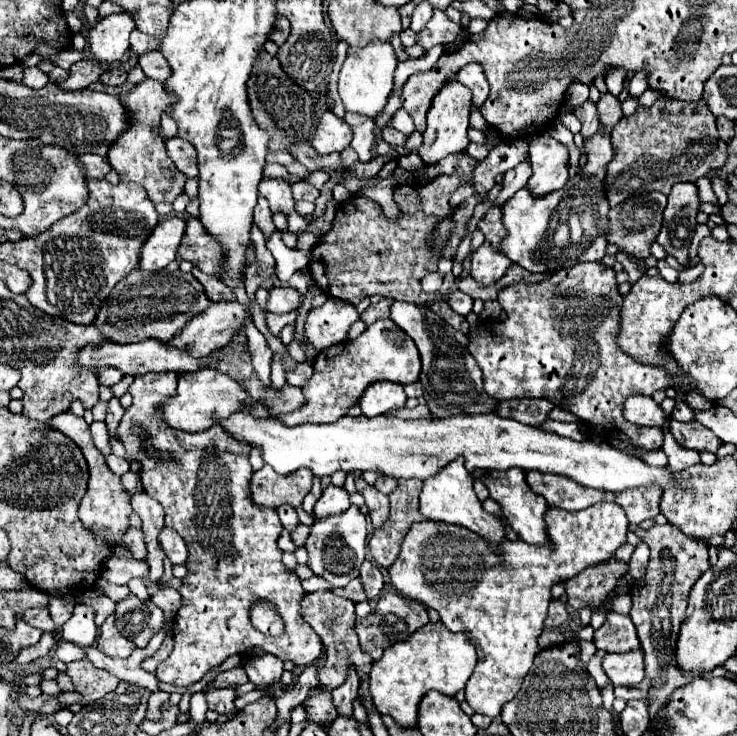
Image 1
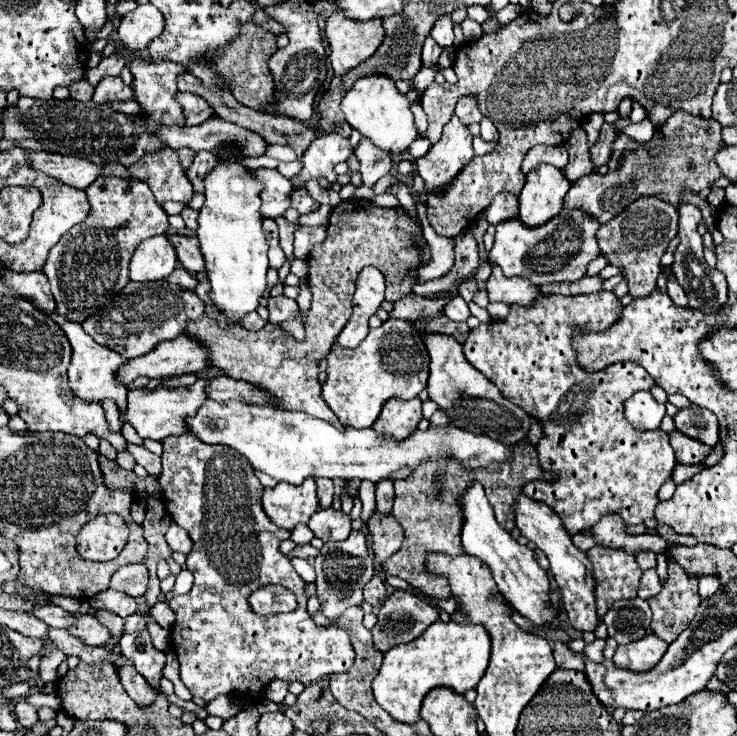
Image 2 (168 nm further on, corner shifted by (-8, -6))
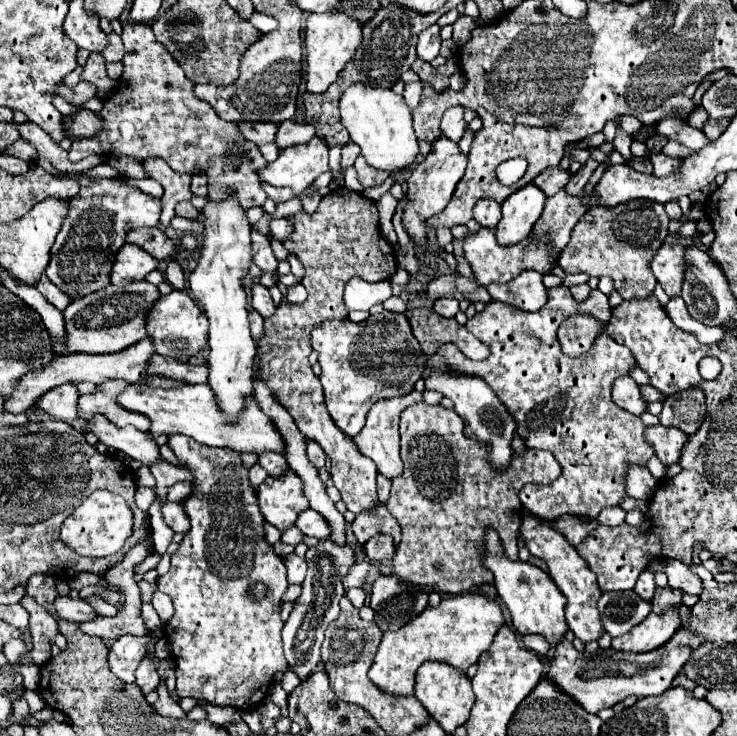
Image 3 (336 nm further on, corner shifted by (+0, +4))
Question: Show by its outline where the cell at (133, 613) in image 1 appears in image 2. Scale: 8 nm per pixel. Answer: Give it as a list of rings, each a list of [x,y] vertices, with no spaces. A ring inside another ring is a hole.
[[[123,636],[119,640],[121,654],[135,662],[135,670],[141,672],[151,686],[159,684],[161,670],[165,666],[165,654],[151,644],[151,638],[141,642],[141,636]]]

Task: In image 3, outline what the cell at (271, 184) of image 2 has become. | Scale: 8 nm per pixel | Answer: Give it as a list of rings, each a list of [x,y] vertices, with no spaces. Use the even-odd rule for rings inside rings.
[[[123,20],[123,44],[125,44],[125,58],[123,58],[123,74],[121,82],[115,88],[115,94],[103,100],[103,108],[97,112],[101,118],[101,128],[89,136],[79,138],[73,142],[69,150],[71,160],[83,160],[89,154],[105,154],[105,156],[129,156],[133,160],[147,160],[147,158],[161,158],[165,160],[175,172],[189,172],[189,174],[205,174],[209,180],[209,200],[219,202],[225,192],[233,192],[239,200],[239,206],[251,208],[261,206],[267,200],[267,194],[261,190],[261,180],[257,170],[261,170],[267,162],[261,156],[259,148],[245,140],[237,128],[237,122],[227,122],[217,116],[217,112],[201,98],[193,94],[193,82],[185,78],[183,68],[173,60],[167,48],[157,42],[151,26],[147,22],[131,22]]]

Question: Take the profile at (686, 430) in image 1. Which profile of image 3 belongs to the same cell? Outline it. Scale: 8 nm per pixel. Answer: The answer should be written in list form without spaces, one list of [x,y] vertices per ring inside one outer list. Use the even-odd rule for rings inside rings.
[[[661,424],[645,428],[645,440],[655,450],[655,456],[665,464],[675,464],[679,460],[679,448],[683,448],[683,442],[687,442],[687,434],[675,428],[665,428]]]

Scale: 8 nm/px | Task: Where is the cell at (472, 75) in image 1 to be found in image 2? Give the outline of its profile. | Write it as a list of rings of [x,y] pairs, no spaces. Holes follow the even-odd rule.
[[[467,94],[467,96],[461,96],[459,102],[457,102],[457,108],[455,108],[455,114],[459,116],[459,120],[463,120],[465,126],[473,124],[473,122],[481,122],[481,110],[477,106],[477,96],[475,94]]]

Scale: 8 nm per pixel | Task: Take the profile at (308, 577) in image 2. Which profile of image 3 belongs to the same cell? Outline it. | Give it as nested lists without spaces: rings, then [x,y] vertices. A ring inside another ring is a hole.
[[[289,554],[285,556],[285,566],[287,566],[287,582],[289,584],[301,584],[307,572],[307,562],[305,558],[297,556],[297,554]]]

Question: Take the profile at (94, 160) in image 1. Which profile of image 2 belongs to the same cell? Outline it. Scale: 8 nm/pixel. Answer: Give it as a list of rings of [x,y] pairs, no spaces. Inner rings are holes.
[[[29,152],[27,156],[35,170],[43,170],[45,174],[81,190],[85,190],[99,176],[99,166],[77,156],[61,156],[51,152]]]

